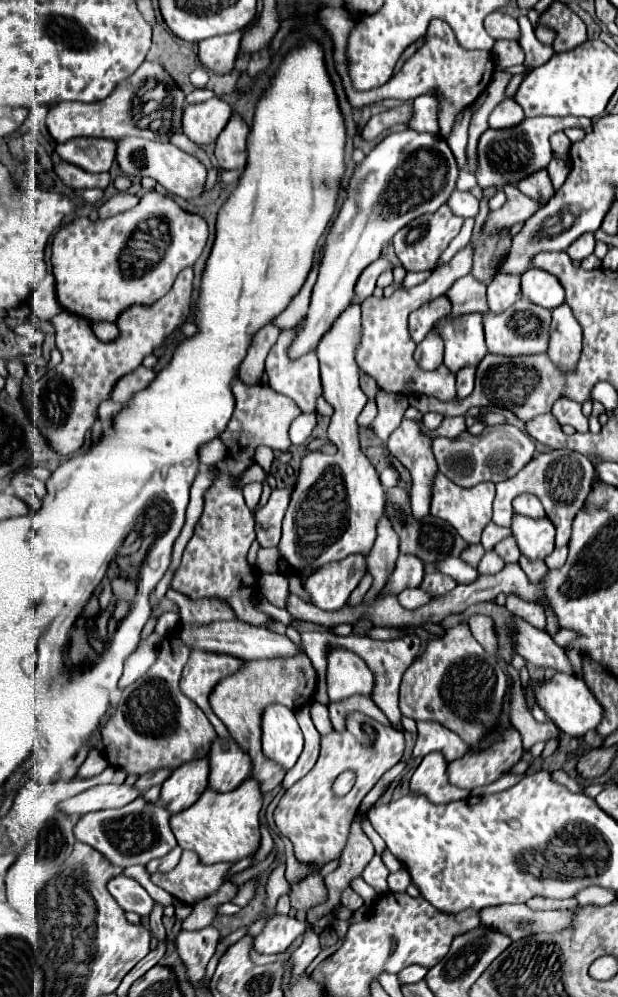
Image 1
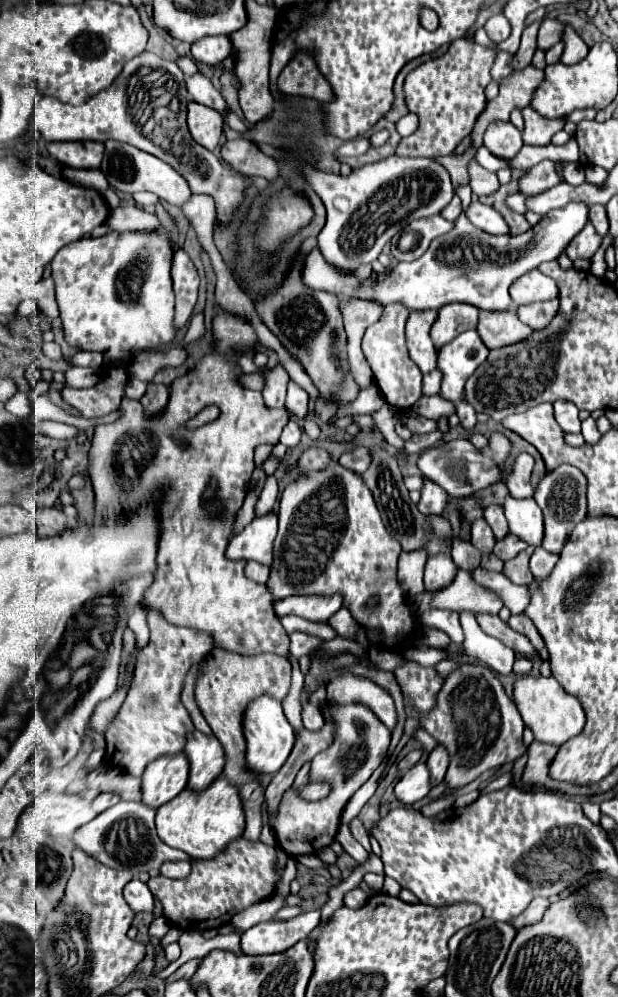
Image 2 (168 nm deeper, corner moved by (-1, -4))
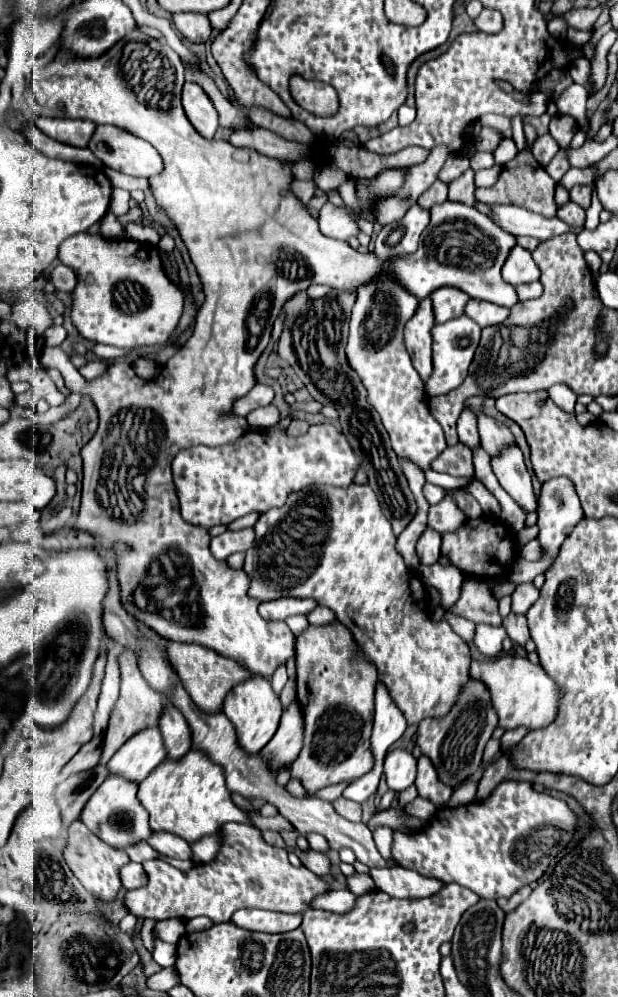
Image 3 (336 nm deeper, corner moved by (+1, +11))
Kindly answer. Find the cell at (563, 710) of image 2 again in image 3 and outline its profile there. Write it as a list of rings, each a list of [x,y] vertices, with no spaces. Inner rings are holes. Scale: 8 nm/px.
[[[501,656],[487,662],[471,660],[471,676],[485,680],[493,694],[493,708],[499,714],[499,726],[505,730],[525,726],[529,730],[547,728],[557,716],[561,706],[563,690],[559,684],[537,664],[531,664],[527,658],[521,656]]]

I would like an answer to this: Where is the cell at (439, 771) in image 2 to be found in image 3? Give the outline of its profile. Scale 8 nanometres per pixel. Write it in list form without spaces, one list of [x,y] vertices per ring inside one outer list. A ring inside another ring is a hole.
[[[425,754],[419,758],[419,770],[417,770],[415,786],[419,790],[419,796],[431,800],[435,806],[445,804],[453,794],[451,786],[445,786],[443,782],[439,782],[435,768],[433,768],[431,760]]]

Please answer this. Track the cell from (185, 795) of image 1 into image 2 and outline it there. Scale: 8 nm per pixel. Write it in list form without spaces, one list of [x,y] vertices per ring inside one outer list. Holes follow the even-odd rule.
[[[163,755],[147,765],[141,775],[141,801],[153,809],[179,795],[189,777],[189,761],[185,755]]]

